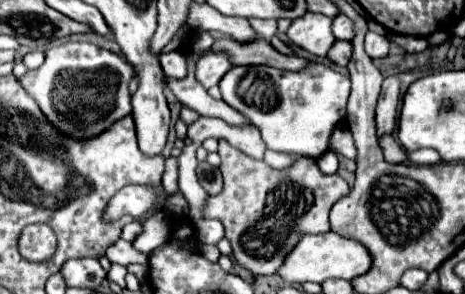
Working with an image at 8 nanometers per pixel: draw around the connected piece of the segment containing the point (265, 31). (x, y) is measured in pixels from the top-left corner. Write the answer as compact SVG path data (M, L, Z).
M250 19L250 25L266 41L270 41L276 33L276 21L274 19Z

